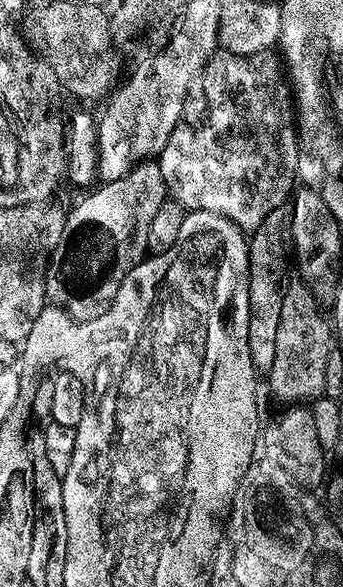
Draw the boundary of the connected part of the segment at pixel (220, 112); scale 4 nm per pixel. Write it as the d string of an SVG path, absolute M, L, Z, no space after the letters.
M220 51L212 56L207 65L199 71L197 78L193 78L193 82L187 91L187 97L183 102L179 121L173 126L173 134L169 134L165 146L157 153L157 163L161 170L161 178L165 180L168 197L176 200L183 209L187 212L221 214L225 218L229 218L229 222L233 222L243 233L250 234L258 230L261 222L265 222L265 218L275 216L282 204L284 207L288 203L289 197L293 192L291 176L293 180L293 173L297 168L298 154L297 116L293 111L292 101L289 99L289 84L285 79L285 68L281 63L280 57L274 51L258 52L252 56L238 56L237 54Z

